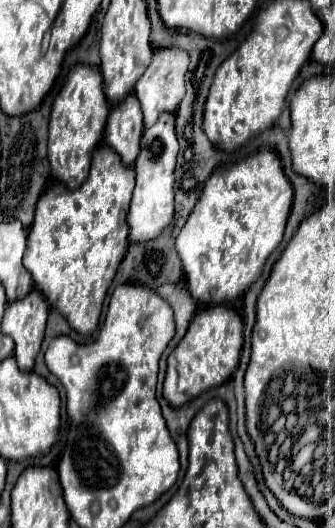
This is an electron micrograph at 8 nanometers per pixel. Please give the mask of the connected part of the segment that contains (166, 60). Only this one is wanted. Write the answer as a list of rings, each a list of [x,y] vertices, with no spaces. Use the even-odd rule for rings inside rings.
[[[178,47],[154,49],[150,67],[144,71],[142,79],[138,79],[138,83],[136,83],[136,97],[140,99],[146,127],[150,127],[158,119],[160,113],[164,113],[164,111],[174,113],[178,109],[178,105],[184,97],[184,75],[186,75],[188,63],[190,63],[190,55],[186,55],[186,51],[182,51]]]

